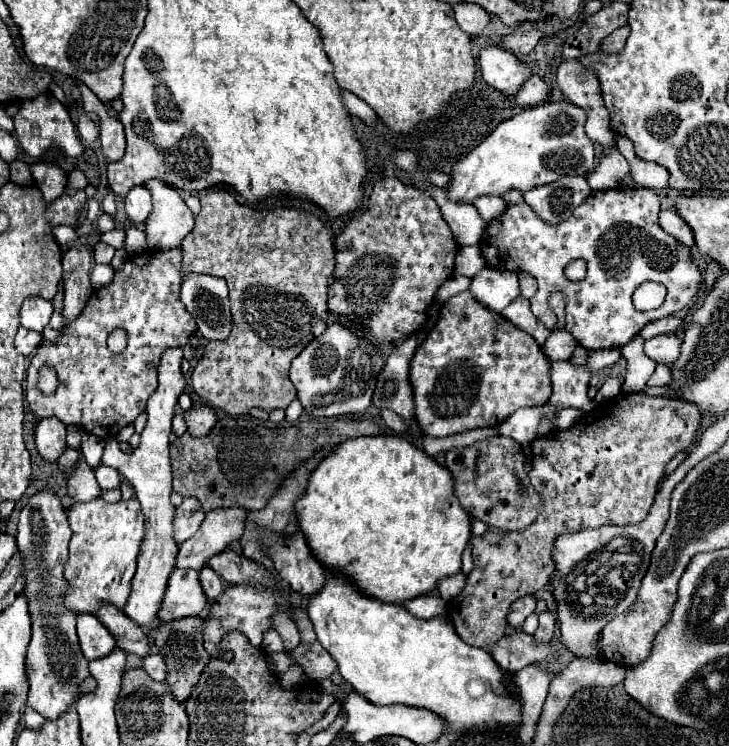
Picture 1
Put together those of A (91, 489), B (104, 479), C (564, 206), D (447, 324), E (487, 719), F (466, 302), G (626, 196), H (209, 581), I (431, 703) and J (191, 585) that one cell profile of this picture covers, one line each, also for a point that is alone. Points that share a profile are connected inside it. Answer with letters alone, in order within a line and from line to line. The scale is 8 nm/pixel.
A
B
C
D F
E I
G
H
J

